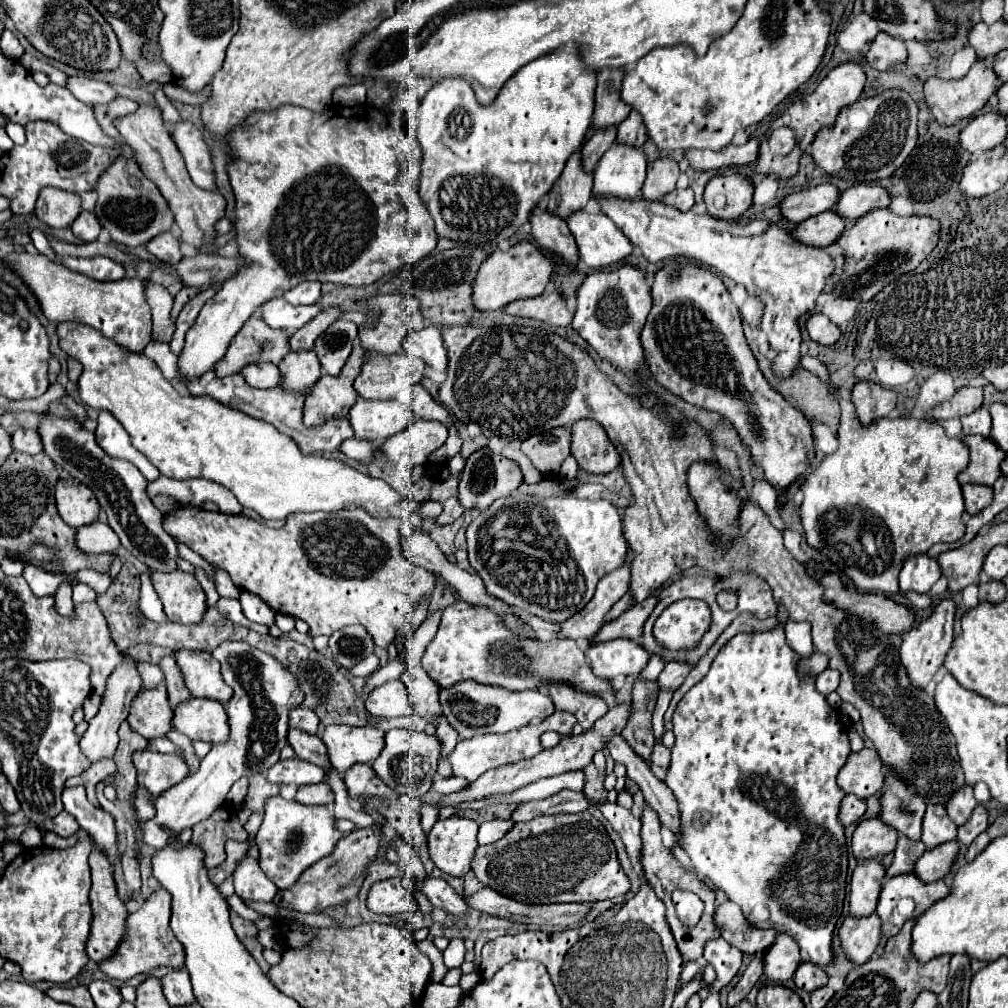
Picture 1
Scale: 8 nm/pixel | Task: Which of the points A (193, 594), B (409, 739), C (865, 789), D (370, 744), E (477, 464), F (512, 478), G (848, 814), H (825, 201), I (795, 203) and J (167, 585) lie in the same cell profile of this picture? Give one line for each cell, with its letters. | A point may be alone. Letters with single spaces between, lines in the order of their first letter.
A J
B
C
D
E F
G
H I

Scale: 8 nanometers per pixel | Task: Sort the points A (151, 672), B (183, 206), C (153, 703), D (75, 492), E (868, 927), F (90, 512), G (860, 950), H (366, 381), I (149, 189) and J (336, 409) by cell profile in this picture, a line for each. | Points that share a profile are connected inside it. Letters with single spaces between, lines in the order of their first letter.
A
B
C
D F
E G
H
I
J

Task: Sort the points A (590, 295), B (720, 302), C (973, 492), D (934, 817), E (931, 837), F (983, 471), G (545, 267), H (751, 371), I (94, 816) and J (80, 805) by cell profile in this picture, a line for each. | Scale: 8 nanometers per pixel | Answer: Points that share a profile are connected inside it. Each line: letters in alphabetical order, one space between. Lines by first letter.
A
B H
C
D E
F
G
I J

